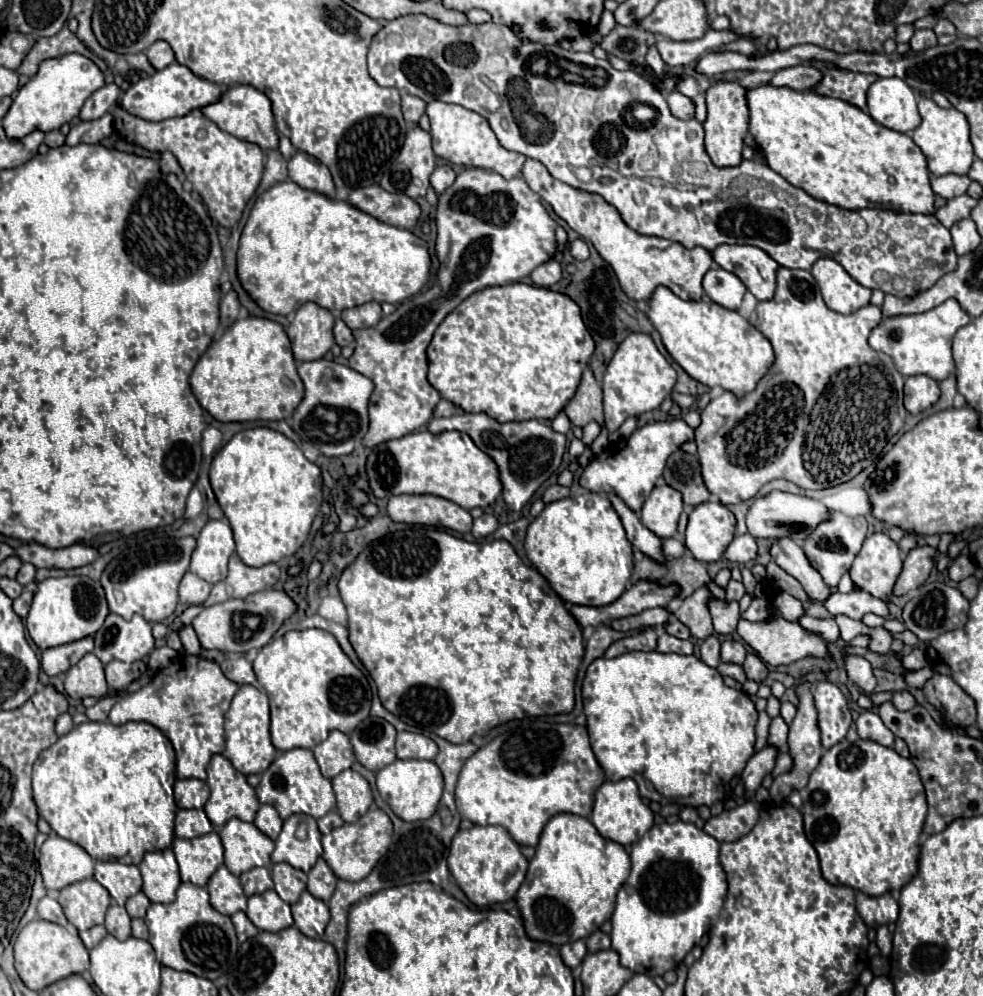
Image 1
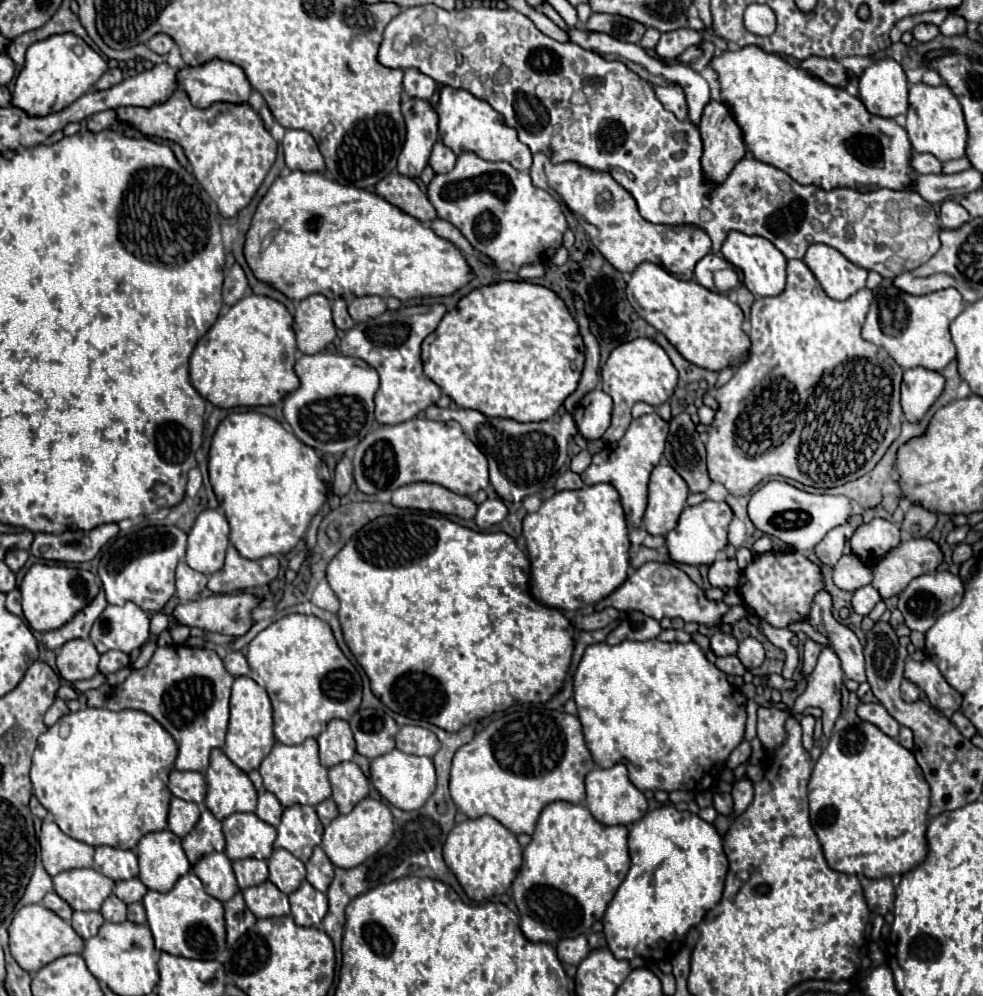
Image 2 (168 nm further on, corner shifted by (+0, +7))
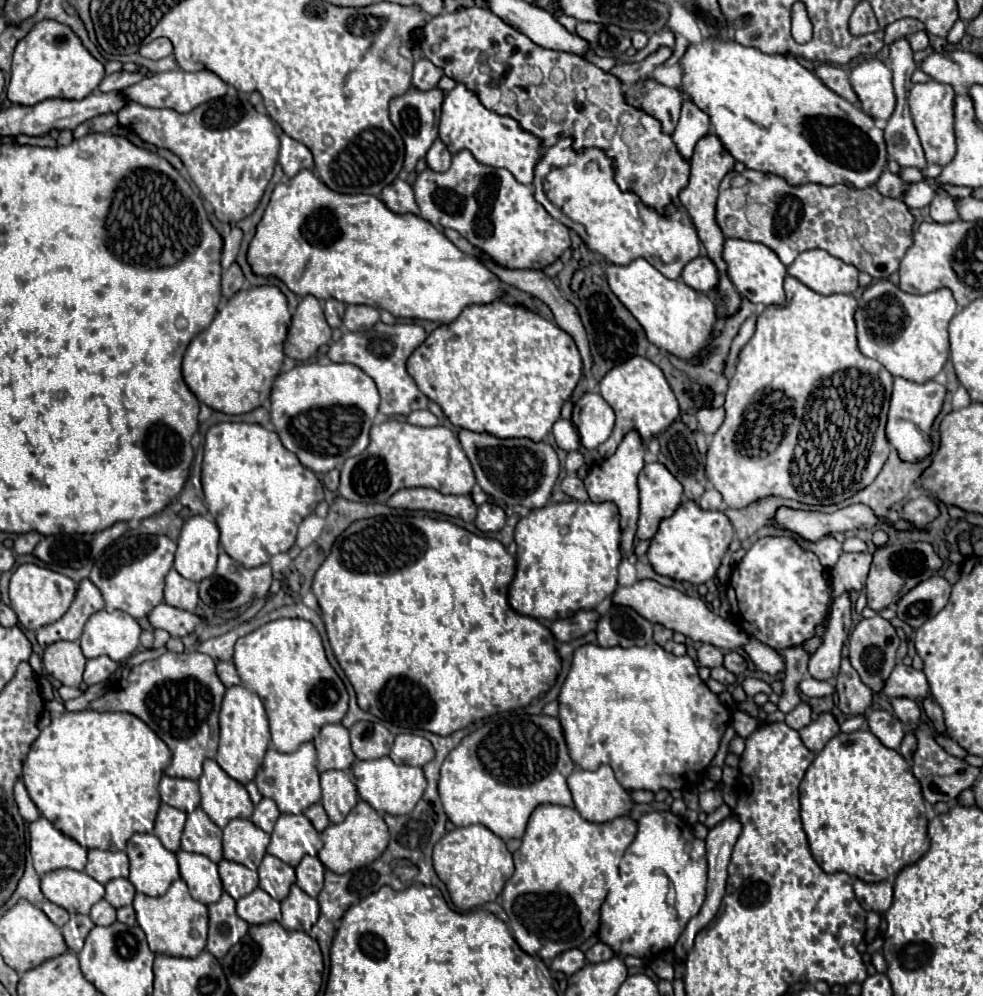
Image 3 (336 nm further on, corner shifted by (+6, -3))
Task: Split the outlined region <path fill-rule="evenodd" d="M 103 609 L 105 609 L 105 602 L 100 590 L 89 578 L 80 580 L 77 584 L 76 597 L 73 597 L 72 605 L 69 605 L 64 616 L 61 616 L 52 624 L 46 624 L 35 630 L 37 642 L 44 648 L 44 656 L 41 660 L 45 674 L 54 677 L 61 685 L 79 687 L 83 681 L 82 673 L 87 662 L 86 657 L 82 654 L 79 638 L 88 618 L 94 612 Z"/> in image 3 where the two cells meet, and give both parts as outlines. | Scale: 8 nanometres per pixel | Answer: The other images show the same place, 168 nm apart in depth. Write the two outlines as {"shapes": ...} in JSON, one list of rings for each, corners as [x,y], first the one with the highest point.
{"shapes":[[[[84,578],[77,584],[76,597],[73,597],[72,605],[64,616],[58,618],[52,624],[46,624],[35,630],[37,642],[46,649],[49,644],[60,640],[79,641],[84,625],[88,618],[105,609],[100,590],[89,580]]],[[[60,640],[44,649],[42,667],[47,675],[61,685],[79,687],[87,659],[82,654],[79,641]]]]}

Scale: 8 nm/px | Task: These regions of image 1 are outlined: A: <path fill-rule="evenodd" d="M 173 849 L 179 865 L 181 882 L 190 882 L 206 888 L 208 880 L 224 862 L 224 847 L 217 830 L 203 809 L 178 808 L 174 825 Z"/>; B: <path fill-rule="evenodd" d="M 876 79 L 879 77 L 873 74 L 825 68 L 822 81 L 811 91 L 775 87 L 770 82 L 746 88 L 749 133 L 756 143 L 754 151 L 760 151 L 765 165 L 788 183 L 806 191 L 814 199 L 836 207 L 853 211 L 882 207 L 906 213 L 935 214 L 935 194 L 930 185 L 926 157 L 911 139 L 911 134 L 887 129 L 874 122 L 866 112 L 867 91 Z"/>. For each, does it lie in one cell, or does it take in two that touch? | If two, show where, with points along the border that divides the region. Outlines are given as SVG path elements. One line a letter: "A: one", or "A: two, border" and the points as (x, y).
A: two, border (215, 830), (192, 838), (175, 838)
B: two, border (810, 91), (841, 98), (865, 111)

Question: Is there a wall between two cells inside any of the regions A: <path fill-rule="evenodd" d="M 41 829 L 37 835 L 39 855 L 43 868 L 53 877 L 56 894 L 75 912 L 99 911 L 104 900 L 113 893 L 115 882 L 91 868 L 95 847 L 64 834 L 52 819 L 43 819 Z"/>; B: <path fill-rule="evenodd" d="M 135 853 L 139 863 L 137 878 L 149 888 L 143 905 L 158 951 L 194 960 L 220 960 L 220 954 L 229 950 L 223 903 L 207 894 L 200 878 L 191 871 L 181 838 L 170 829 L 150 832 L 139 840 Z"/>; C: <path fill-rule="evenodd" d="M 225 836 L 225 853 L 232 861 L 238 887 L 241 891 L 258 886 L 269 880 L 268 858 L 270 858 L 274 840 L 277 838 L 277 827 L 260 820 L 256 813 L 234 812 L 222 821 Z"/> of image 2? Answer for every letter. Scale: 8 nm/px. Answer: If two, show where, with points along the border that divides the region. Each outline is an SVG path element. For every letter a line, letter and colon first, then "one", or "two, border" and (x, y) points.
A: two, border (90, 868), (77, 867), (67, 869), (52, 876)
B: two, border (190, 871), (184, 873), (167, 892), (149, 889)
C: two, border (266, 861), (255, 857), (243, 857), (232, 862)

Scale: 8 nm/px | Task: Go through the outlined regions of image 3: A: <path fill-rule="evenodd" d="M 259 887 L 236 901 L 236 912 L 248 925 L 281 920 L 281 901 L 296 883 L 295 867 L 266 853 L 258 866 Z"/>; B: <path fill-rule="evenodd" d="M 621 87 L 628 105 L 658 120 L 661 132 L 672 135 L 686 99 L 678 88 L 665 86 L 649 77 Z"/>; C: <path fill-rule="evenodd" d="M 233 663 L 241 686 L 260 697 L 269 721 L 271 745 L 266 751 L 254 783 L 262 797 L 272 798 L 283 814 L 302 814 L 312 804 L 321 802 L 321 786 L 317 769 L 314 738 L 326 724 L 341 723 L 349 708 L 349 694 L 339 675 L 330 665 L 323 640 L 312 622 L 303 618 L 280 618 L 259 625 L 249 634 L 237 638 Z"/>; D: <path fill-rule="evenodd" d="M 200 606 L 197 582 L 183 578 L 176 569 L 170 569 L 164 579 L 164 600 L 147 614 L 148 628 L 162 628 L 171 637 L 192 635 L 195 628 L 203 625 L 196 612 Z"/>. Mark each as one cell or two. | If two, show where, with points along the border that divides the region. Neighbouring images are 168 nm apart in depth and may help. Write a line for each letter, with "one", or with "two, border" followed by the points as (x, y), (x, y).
A: two, border (259, 887), (271, 897), (280, 901)
B: one
C: two, border (312, 742), (306, 741), (291, 752), (279, 751), (270, 746)
D: two, border (163, 601), (175, 607), (195, 612)

